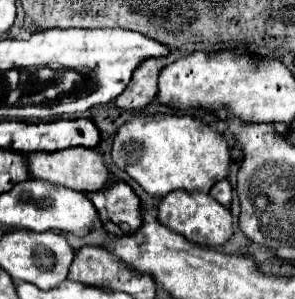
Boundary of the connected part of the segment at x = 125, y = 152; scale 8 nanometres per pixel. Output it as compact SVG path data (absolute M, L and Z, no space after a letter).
M139 115L121 125L111 147L113 163L135 179L149 195L165 197L175 189L203 191L227 177L229 149L227 141L203 125L193 115Z

